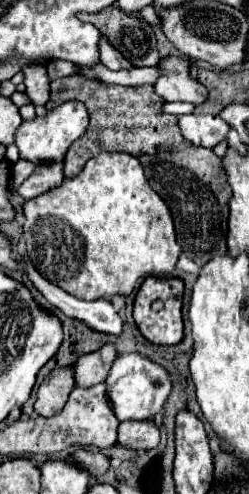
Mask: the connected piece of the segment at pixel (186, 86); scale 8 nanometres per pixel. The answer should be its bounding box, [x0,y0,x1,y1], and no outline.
[154,56,208,106]

